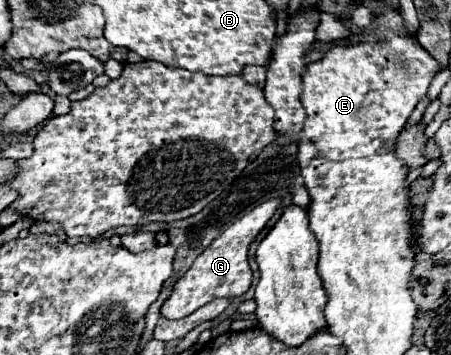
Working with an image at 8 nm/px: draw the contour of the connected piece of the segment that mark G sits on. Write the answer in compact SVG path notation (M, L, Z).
M270 198L266 202L262 202L260 206L256 206L252 212L248 212L246 216L242 216L240 220L232 222L222 236L218 236L190 266L190 270L174 284L170 298L162 304L162 316L176 320L176 318L184 318L188 314L192 314L194 310L198 310L200 306L208 304L210 300L222 296L222 298L234 298L234 296L242 296L250 284L252 284L252 270L248 264L248 250L250 244L254 242L254 238L260 234L260 230L266 226L266 222L274 216L276 208L280 204L280 198Z

